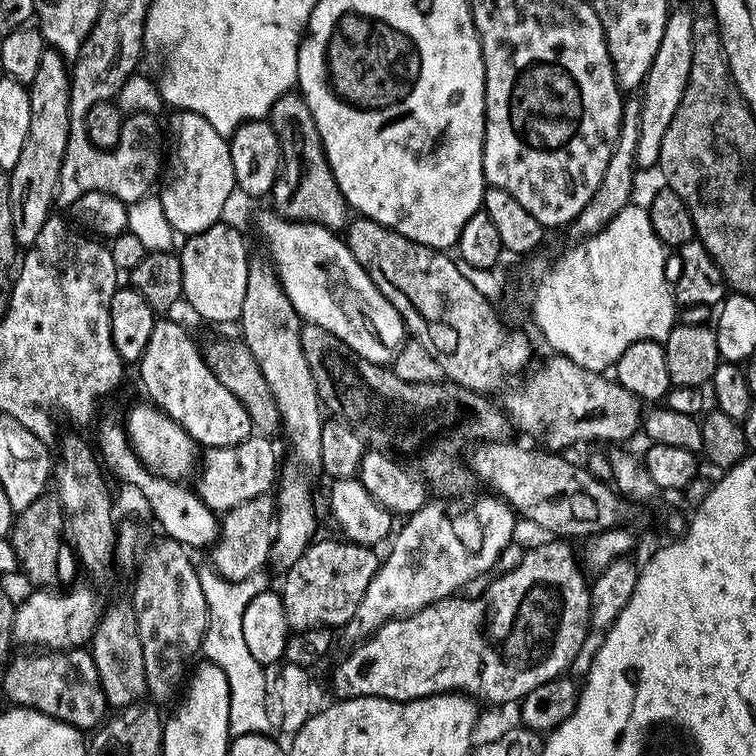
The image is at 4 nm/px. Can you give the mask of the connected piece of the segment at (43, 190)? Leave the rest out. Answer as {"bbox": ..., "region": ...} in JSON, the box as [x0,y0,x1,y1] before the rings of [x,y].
{"bbox":[8,47,72,246],"region":[[[45,47],[34,80],[27,85],[30,98],[30,130],[26,134],[22,154],[10,169],[8,177],[12,233],[20,246],[31,246],[34,238],[38,238],[38,230],[42,230],[42,226],[54,212],[56,187],[60,184],[62,158],[72,121],[68,117],[71,85],[70,68],[65,57],[52,48]]]}

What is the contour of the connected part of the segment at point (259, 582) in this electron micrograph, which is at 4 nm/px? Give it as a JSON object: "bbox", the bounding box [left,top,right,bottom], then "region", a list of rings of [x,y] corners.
{"bbox":[199,566,271,738],"region":[[[211,566],[201,567],[199,573],[202,594],[206,594],[208,607],[202,656],[205,661],[217,664],[229,682],[229,734],[235,738],[271,733],[270,714],[266,712],[266,668],[252,657],[250,649],[246,647],[246,638],[242,635],[242,614],[246,614],[250,598],[262,594],[269,587],[267,575],[256,572],[242,582],[230,582],[218,575]]]}

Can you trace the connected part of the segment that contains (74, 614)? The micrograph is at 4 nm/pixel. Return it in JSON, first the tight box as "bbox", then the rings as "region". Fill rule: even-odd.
{"bbox":[13,588,102,650],"region":[[[76,588],[73,592],[56,590],[32,590],[32,593],[16,605],[13,641],[20,644],[36,644],[40,650],[67,650],[83,648],[91,641],[96,624],[102,615],[102,603],[88,588]]]}

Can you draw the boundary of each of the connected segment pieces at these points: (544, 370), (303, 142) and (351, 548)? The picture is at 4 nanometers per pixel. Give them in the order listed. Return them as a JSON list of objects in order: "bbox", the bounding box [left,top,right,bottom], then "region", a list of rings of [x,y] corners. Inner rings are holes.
[{"bbox":[502,354,642,454],"region":[[[559,354],[549,357],[545,364],[537,363],[523,379],[516,382],[521,384],[513,383],[513,388],[509,387],[503,393],[502,407],[515,427],[517,424],[526,435],[541,440],[547,451],[557,454],[568,450],[564,448],[588,444],[591,440],[628,442],[624,440],[641,431],[642,404],[634,394],[630,394],[630,390],[617,384],[615,379],[608,377],[607,380],[604,372],[586,370],[570,362],[570,358]]]},{"bbox":[266,90,350,230],"region":[[[296,90],[285,93],[274,102],[274,106],[268,112],[266,119],[276,131],[276,137],[280,143],[280,173],[276,176],[270,193],[270,200],[276,203],[274,205],[276,215],[285,216],[287,220],[303,220],[305,224],[321,224],[322,227],[333,230],[343,229],[350,219],[350,209],[348,203],[344,201],[344,195],[334,178],[334,174],[330,170],[320,135],[316,129],[316,123],[303,96]]]},{"bbox":[283,539,382,632],"region":[[[317,539],[311,543],[298,562],[283,573],[284,609],[288,626],[292,632],[305,632],[311,628],[330,628],[343,626],[358,610],[358,602],[370,586],[370,578],[376,576],[376,570],[382,560],[375,556],[371,547],[363,544],[336,540]]]}]

